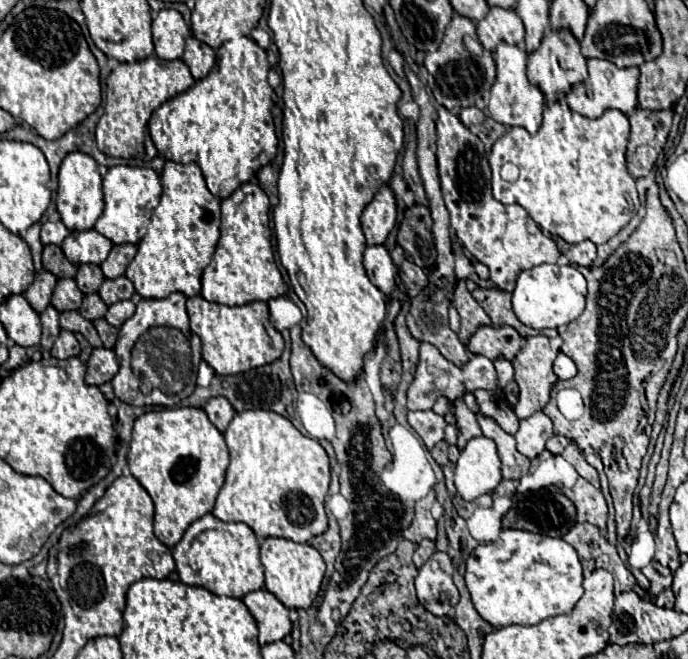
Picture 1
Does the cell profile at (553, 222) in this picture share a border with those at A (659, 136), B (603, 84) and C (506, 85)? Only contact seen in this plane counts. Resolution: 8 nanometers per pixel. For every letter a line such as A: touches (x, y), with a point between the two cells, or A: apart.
A: touches (626, 149)
B: touches (593, 117)
C: touches (526, 129)

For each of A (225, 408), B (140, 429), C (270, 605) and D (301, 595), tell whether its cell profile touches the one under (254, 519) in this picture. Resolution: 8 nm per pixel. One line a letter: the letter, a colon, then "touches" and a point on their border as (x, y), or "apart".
A: touches (230, 422)
B: touches (225, 471)
C: apart
D: touches (285, 538)

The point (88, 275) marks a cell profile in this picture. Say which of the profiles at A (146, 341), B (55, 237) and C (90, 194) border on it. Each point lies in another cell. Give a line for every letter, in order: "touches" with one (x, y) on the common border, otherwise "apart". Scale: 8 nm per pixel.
A: apart
B: apart
C: apart

